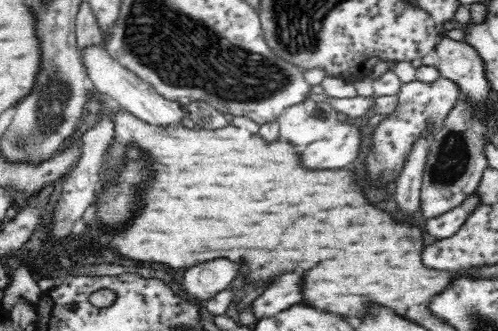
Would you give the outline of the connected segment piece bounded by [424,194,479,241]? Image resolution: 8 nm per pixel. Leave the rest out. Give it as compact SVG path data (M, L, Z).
M472 194L462 206L458 206L458 208L454 208L454 210L450 210L450 212L446 212L437 218L426 220L424 232L430 234L432 238L436 238L436 241L456 234L462 222L468 219L469 213L474 211L478 204L477 196Z

